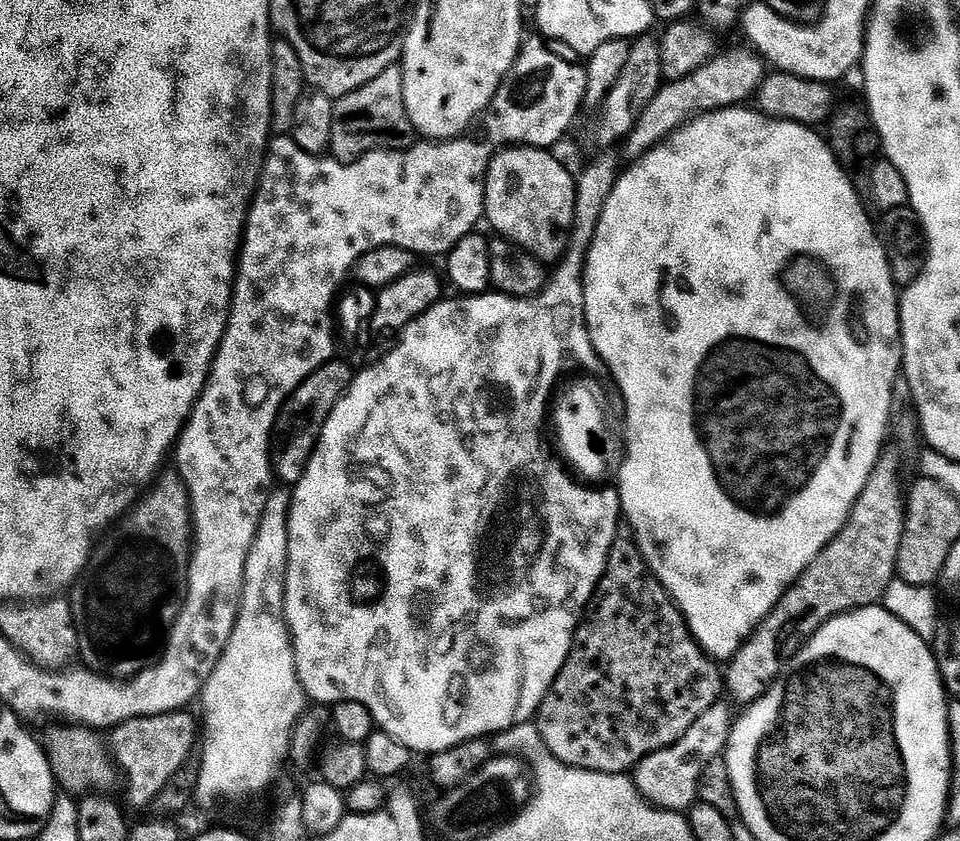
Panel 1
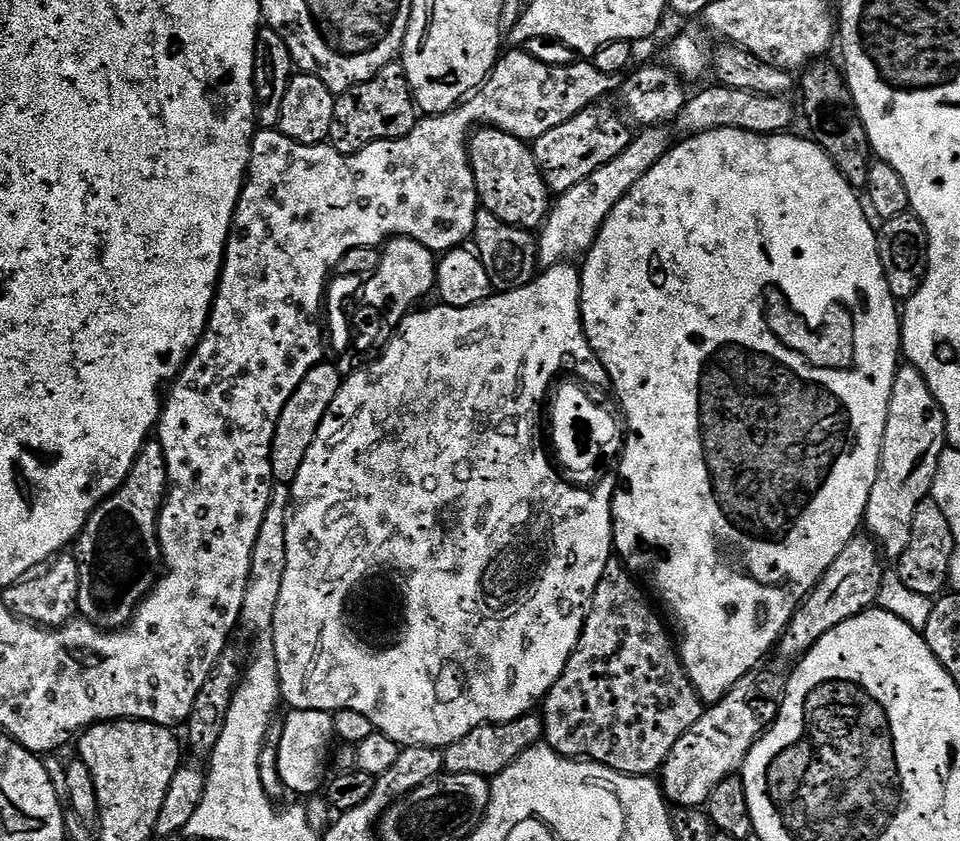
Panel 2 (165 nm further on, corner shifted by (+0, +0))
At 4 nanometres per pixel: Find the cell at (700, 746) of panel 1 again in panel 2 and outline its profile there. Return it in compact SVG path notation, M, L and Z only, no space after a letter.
M754 671L740 679L718 703L701 714L698 722L694 722L694 726L690 726L690 730L678 738L674 750L670 750L658 780L665 797L676 808L707 805L714 786L743 765L746 754L760 739L760 716L752 705L752 700L760 700L764 696L760 689L760 675L759 671Z

